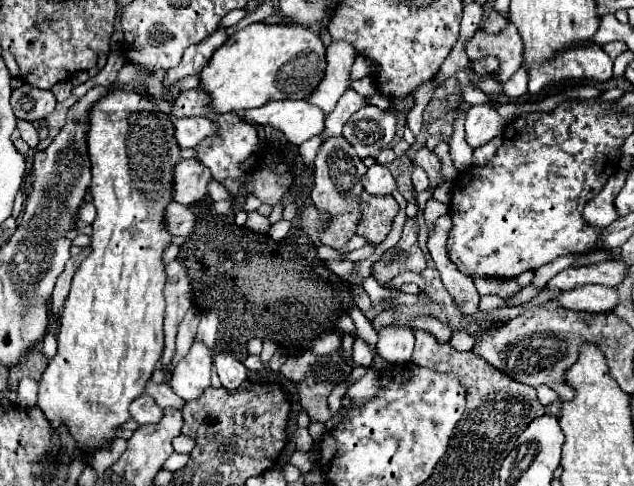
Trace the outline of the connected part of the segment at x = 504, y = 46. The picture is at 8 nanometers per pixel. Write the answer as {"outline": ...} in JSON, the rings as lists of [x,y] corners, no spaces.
{"outline":[[[511,24],[501,34],[485,34],[479,30],[467,42],[469,60],[475,60],[477,56],[497,56],[499,58],[500,67],[497,76],[500,83],[507,82],[507,78],[511,78],[511,74],[519,70],[521,60],[523,60],[521,52],[523,52],[521,34]]]}

